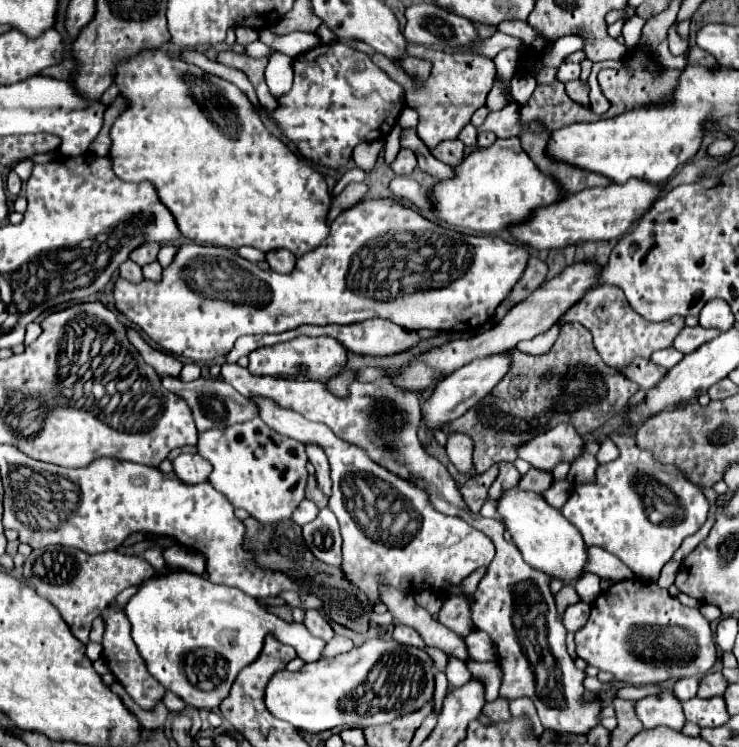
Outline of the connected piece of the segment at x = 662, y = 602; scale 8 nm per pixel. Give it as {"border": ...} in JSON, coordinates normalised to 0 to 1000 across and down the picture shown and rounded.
{"border":[[[847,775],[815,791],[801,807],[796,834],[779,845],[779,874],[796,890],[825,898],[853,917],[901,914],[923,906],[950,909],[969,888],[961,834],[945,815],[923,810],[901,788],[866,775]]]}

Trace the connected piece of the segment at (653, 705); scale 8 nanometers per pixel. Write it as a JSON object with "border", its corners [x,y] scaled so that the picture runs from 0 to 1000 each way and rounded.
{"border":[[[896,928],[890,933],[880,930],[866,936],[861,941],[861,957],[874,976],[901,971],[901,973],[909,973],[912,979],[920,979],[926,971],[923,941],[907,928]]]}

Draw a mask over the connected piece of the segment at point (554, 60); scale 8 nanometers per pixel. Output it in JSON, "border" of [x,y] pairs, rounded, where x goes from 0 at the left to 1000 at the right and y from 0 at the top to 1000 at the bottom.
{"border":[[[763,50],[763,52],[755,52],[752,60],[747,60],[747,66],[736,74],[736,87],[742,90],[758,90],[760,82],[777,71],[779,66],[788,63],[788,55],[785,52],[774,52],[774,50]]]}

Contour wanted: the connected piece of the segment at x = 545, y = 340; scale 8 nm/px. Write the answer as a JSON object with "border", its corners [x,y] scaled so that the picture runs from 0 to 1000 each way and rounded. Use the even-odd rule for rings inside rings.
{"border":[[[747,438],[744,443],[731,446],[731,448],[725,448],[725,451],[717,454],[717,456],[701,459],[698,465],[701,465],[704,470],[714,470],[717,475],[731,475],[731,473],[742,470],[742,465],[747,465],[747,459],[752,456],[752,448],[755,448],[755,446],[758,446],[758,440],[755,440],[755,438]]]}

